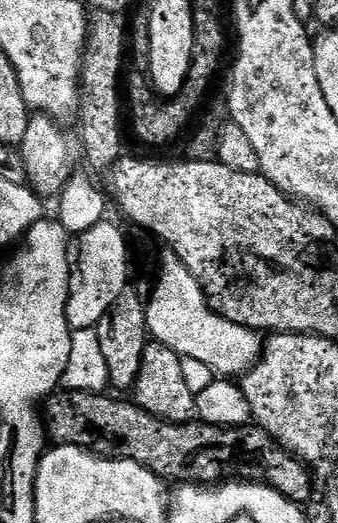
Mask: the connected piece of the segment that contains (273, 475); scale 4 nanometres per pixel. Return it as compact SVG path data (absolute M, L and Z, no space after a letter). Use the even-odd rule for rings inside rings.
M71 392L59 396L55 394L46 401L45 412L49 417L49 436L56 445L72 444L94 452L96 456L105 456L116 460L132 460L164 481L194 482L200 486L215 486L232 478L242 478L247 482L262 482L268 488L277 490L291 504L307 506L313 500L313 481L311 469L299 459L287 452L258 426L224 426L214 422L188 422L171 424L159 416L149 414L138 404L127 400L114 400L103 392Z

